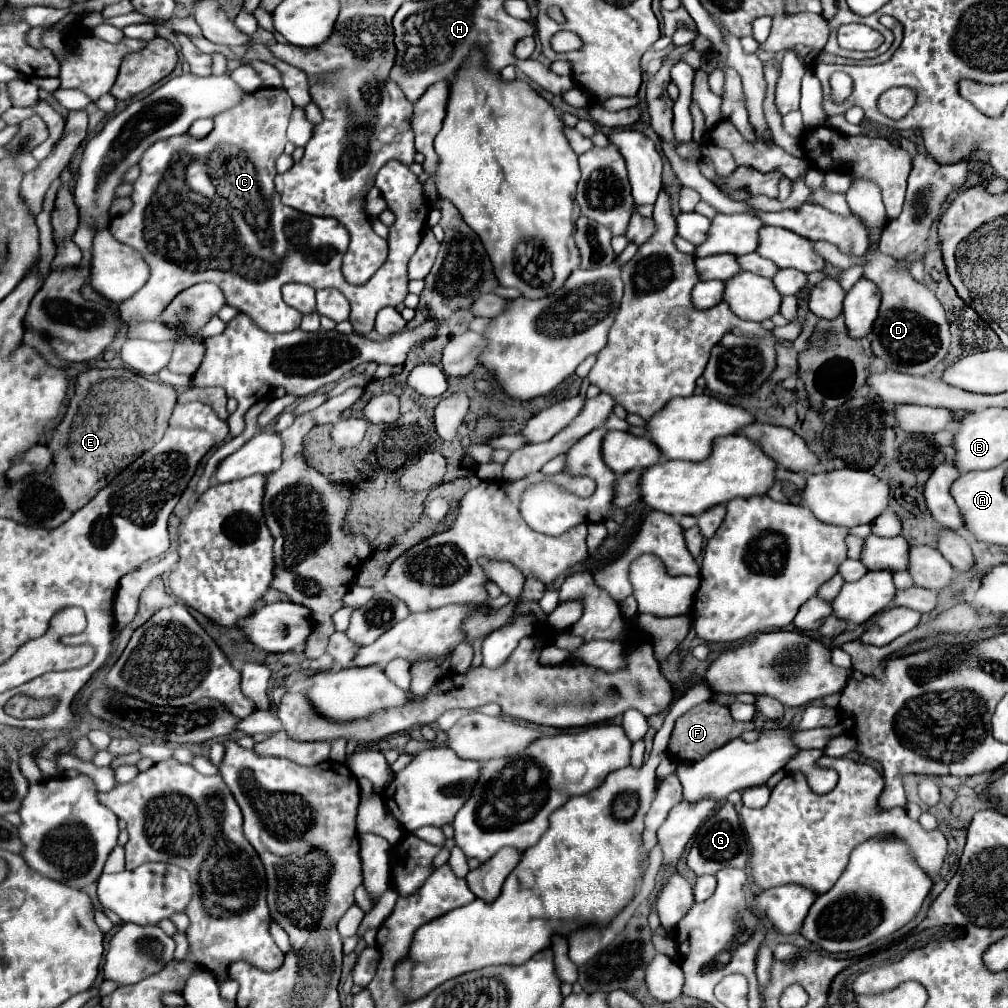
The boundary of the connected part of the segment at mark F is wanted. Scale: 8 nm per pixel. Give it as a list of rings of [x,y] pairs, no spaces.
[[[708,699],[708,701],[692,707],[682,717],[676,719],[676,725],[674,725],[674,731],[672,731],[670,743],[668,743],[668,753],[676,761],[698,761],[704,755],[708,755],[710,751],[714,751],[714,749],[722,747],[724,743],[728,743],[730,739],[736,739],[744,731],[752,731],[752,729],[754,729],[752,721],[748,721],[748,723],[734,721],[726,705],[720,705],[712,699]]]

